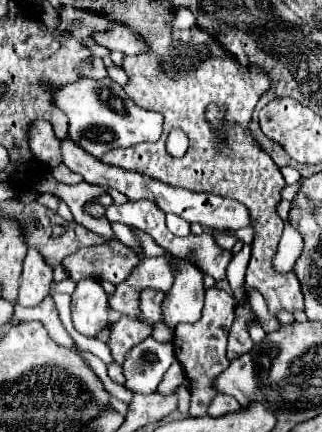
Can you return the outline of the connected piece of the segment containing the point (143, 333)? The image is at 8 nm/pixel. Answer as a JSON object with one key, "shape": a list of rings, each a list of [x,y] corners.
{"shape":[[[121,316],[117,322],[111,324],[111,336],[107,340],[107,346],[111,350],[111,356],[117,364],[123,364],[125,352],[133,348],[137,342],[145,340],[153,332],[153,326],[145,320]]]}

